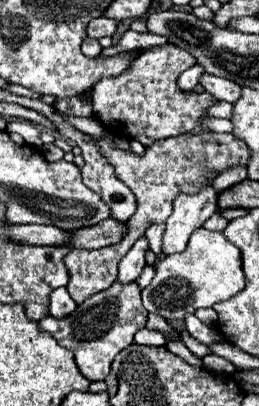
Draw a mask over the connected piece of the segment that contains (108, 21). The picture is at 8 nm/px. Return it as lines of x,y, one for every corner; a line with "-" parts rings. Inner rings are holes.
100,16
88,24
88,36
96,40
102,36
112,36
116,30
118,30
118,22
106,16

